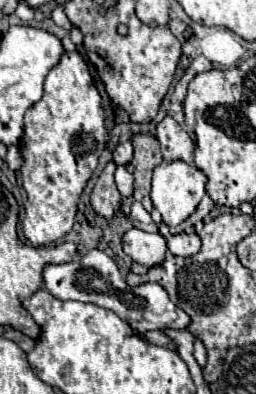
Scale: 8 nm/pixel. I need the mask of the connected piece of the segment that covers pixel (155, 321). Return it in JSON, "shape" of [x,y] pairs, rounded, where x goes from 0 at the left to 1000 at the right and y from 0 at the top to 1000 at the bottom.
{"shape":[[[352,635],[320,655],[289,655],[258,670],[195,670],[172,680],[172,721],[203,751],[234,761],[305,761],[305,766],[359,766],[398,782],[430,782],[453,792],[484,817],[516,827],[539,848],[578,838],[648,838],[648,832],[727,832],[742,807],[719,787],[695,787],[617,721],[555,721],[508,731],[461,690],[453,665],[414,650],[398,635]]]}

